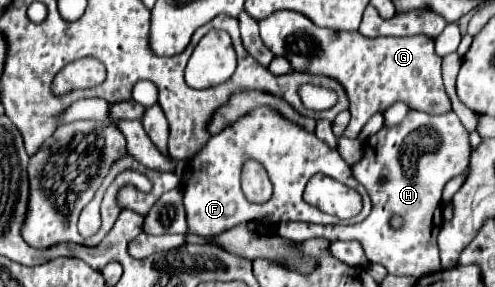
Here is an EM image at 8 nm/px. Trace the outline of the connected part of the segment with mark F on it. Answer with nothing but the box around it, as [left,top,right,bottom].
[182,107,370,237]

